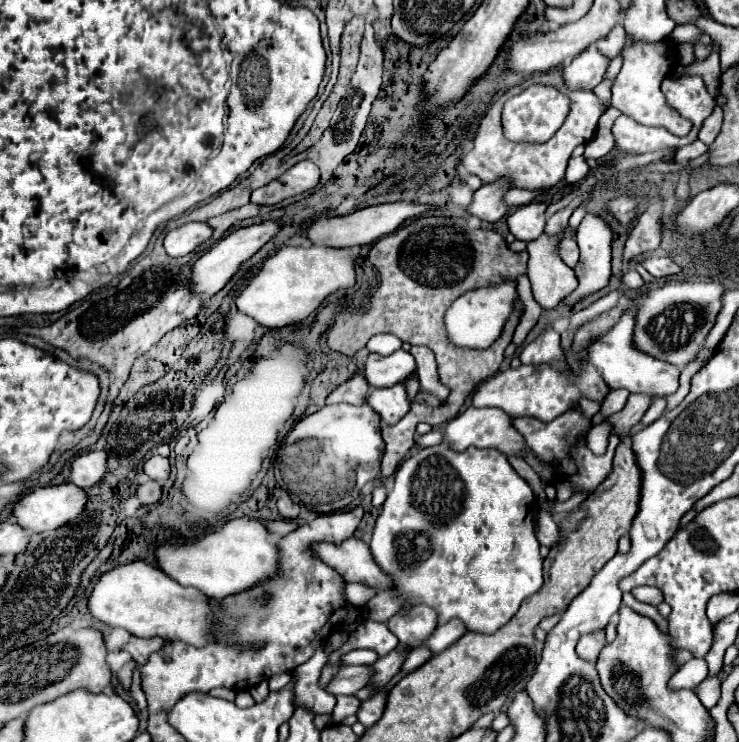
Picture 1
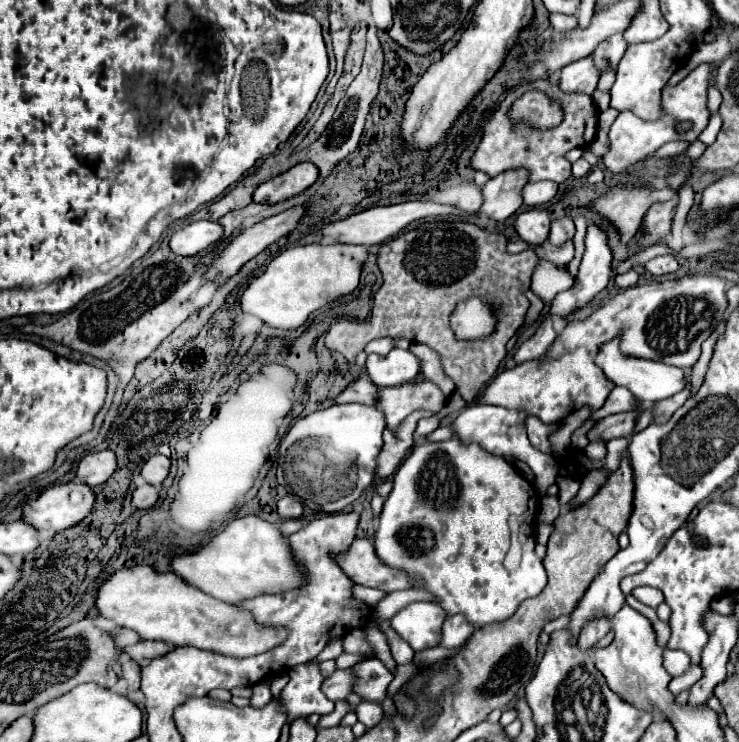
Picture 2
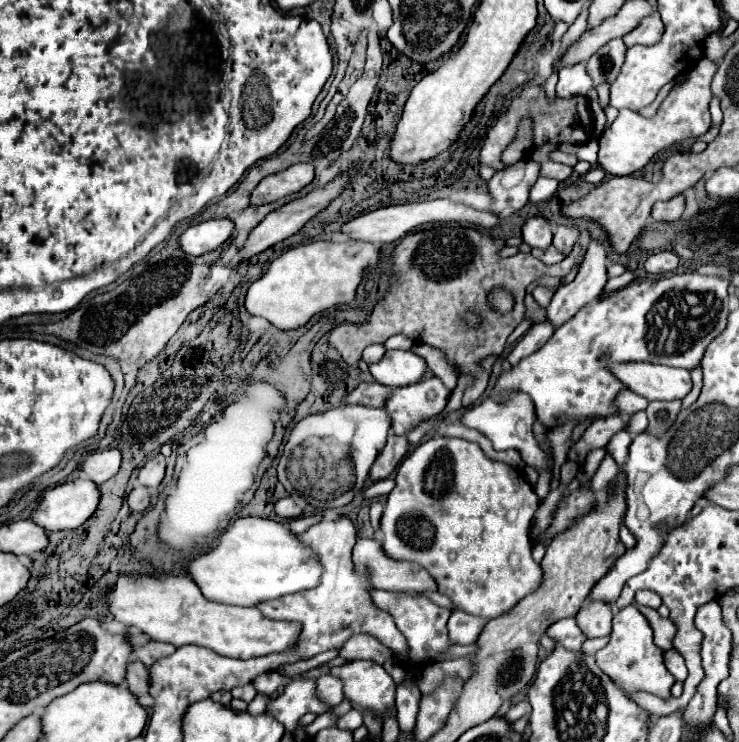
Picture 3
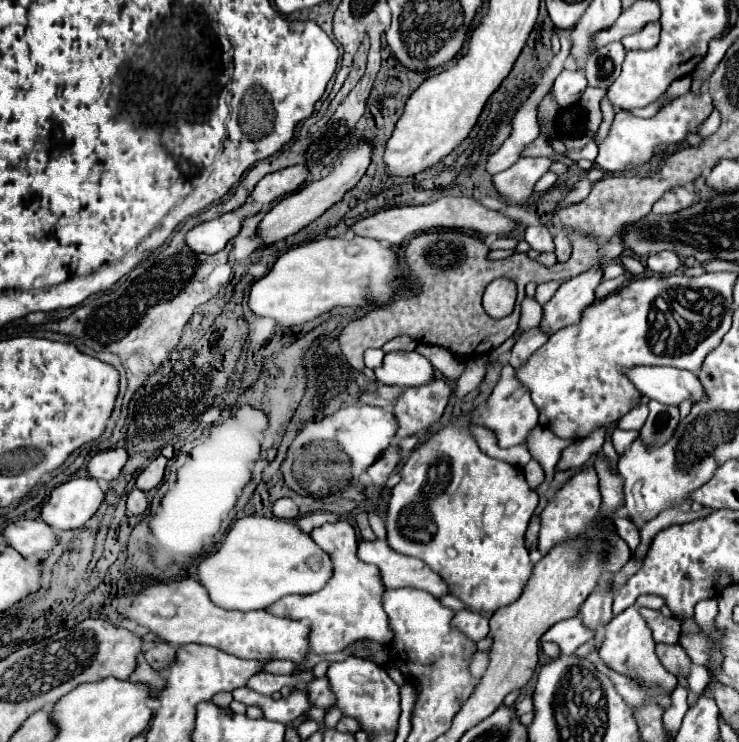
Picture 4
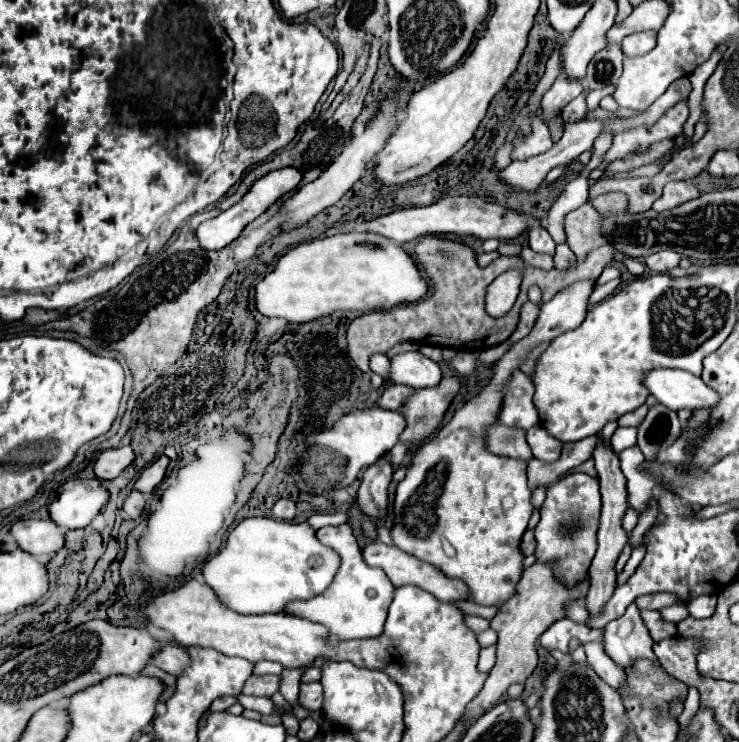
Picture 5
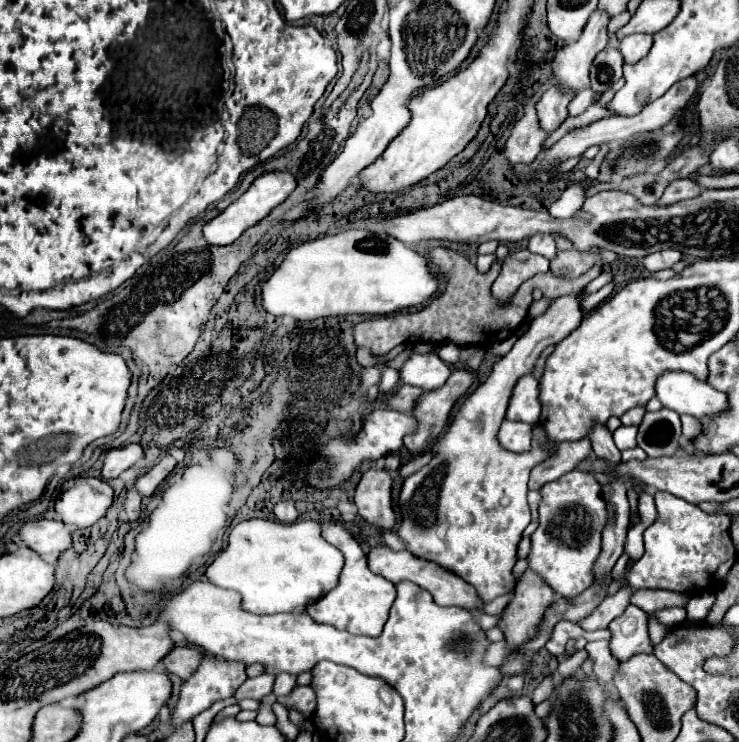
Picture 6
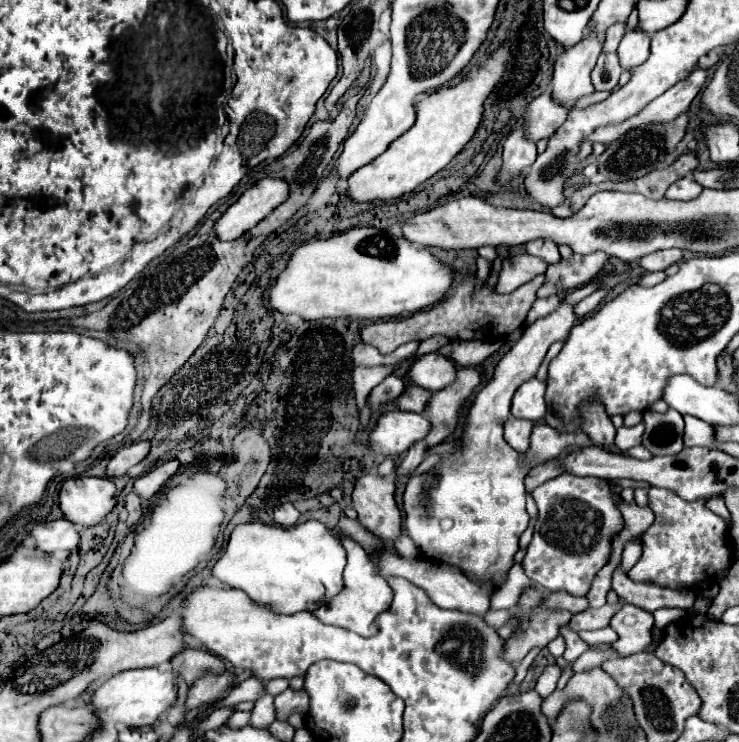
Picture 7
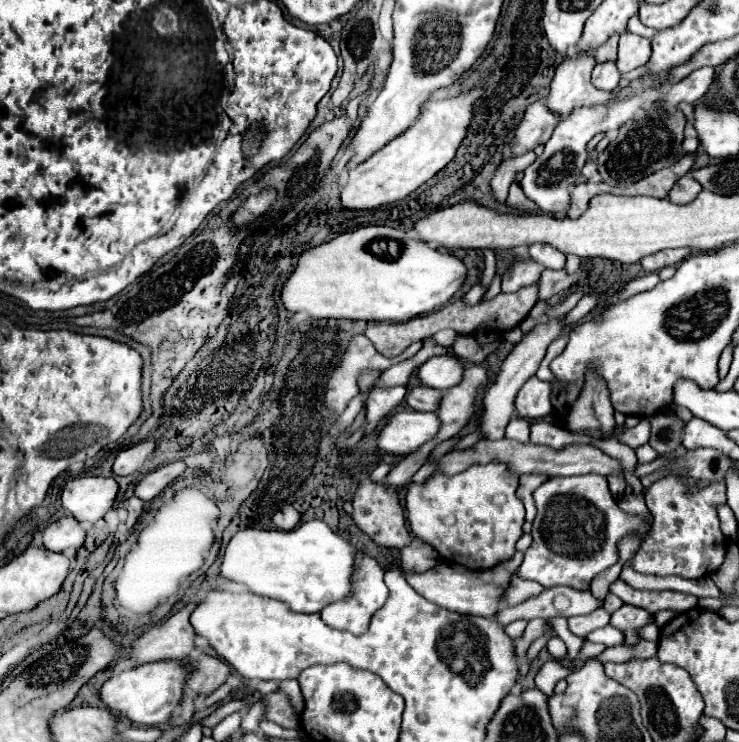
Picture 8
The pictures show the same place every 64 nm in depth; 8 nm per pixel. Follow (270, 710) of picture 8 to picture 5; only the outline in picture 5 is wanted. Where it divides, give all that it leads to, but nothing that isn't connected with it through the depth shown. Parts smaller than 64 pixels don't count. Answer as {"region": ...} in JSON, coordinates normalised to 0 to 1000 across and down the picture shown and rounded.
{"region":[[[419,919],[419,922],[406,922],[406,938],[403,949],[411,951],[419,960],[428,960],[436,954],[436,927],[433,919]]]}

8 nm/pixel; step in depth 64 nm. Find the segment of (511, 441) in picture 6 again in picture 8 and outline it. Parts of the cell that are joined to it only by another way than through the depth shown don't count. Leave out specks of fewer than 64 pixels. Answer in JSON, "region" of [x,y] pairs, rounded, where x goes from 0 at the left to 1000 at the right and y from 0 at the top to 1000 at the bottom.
{"region":[[[696,561],[696,563],[687,569],[687,574],[685,574],[685,590],[712,596],[712,593],[717,590],[717,569],[709,566],[709,563]]]}

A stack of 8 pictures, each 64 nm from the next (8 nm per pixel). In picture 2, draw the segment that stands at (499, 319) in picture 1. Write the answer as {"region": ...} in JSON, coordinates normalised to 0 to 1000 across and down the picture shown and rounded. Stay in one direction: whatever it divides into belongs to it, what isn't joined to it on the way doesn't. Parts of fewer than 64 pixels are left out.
{"region":[[[636,402],[620,410],[617,420],[609,429],[609,437],[617,453],[631,458],[631,456],[660,453],[660,447],[666,447],[671,437],[671,429],[663,412],[658,412],[652,404]]]}

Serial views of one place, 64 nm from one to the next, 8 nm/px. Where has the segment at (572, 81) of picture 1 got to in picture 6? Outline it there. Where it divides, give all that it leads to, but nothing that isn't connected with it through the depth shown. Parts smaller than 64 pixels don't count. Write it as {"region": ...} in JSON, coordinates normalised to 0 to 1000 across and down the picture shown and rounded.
{"region":[[[755,116],[742,119],[725,137],[728,170],[736,178],[750,178],[769,159],[769,137],[777,132],[774,124],[758,124]]]}

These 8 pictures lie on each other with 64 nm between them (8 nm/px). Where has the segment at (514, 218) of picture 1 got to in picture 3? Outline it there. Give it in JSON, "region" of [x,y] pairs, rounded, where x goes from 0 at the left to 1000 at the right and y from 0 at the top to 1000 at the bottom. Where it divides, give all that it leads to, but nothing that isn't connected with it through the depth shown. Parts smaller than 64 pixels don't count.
{"region":[[[717,294],[706,307],[706,323],[720,334],[742,334],[747,329],[744,302],[736,294]]]}

